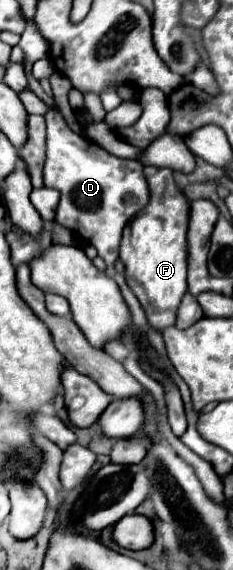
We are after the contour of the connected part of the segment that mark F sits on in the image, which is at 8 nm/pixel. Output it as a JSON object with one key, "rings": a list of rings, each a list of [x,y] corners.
{"rings":[[[145,168],[151,188],[149,204],[125,226],[119,258],[125,264],[125,278],[147,312],[149,326],[163,330],[175,324],[177,306],[187,292],[187,228],[189,202],[177,188],[171,168]]]}

